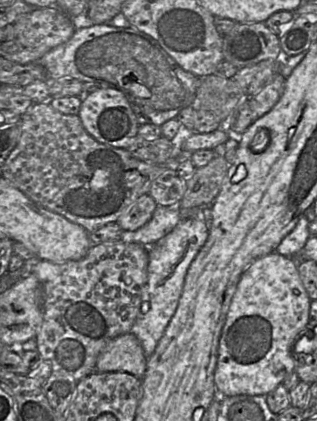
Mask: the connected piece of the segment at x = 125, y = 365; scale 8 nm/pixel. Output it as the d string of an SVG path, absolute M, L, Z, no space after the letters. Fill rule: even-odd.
M125 333L111 340L99 354L95 372L126 372L143 379L148 358L138 338Z

